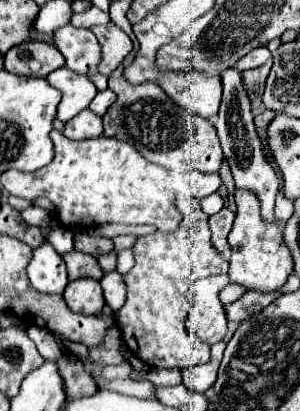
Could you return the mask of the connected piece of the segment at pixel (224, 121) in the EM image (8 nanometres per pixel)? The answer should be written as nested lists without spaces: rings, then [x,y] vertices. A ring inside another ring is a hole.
[[[228,68],[220,74],[220,78],[222,78],[224,94],[222,94],[222,104],[220,104],[220,112],[216,116],[214,128],[218,132],[218,138],[220,138],[220,144],[224,150],[224,158],[230,164],[236,186],[238,188],[250,188],[252,192],[256,192],[256,196],[260,198],[260,204],[262,204],[264,218],[276,220],[274,218],[274,198],[278,194],[280,180],[278,180],[276,170],[268,164],[266,154],[262,150],[262,142],[260,142],[256,126],[254,126],[250,98],[248,98],[248,92],[244,88],[244,82],[242,82],[242,72],[238,68]]]

